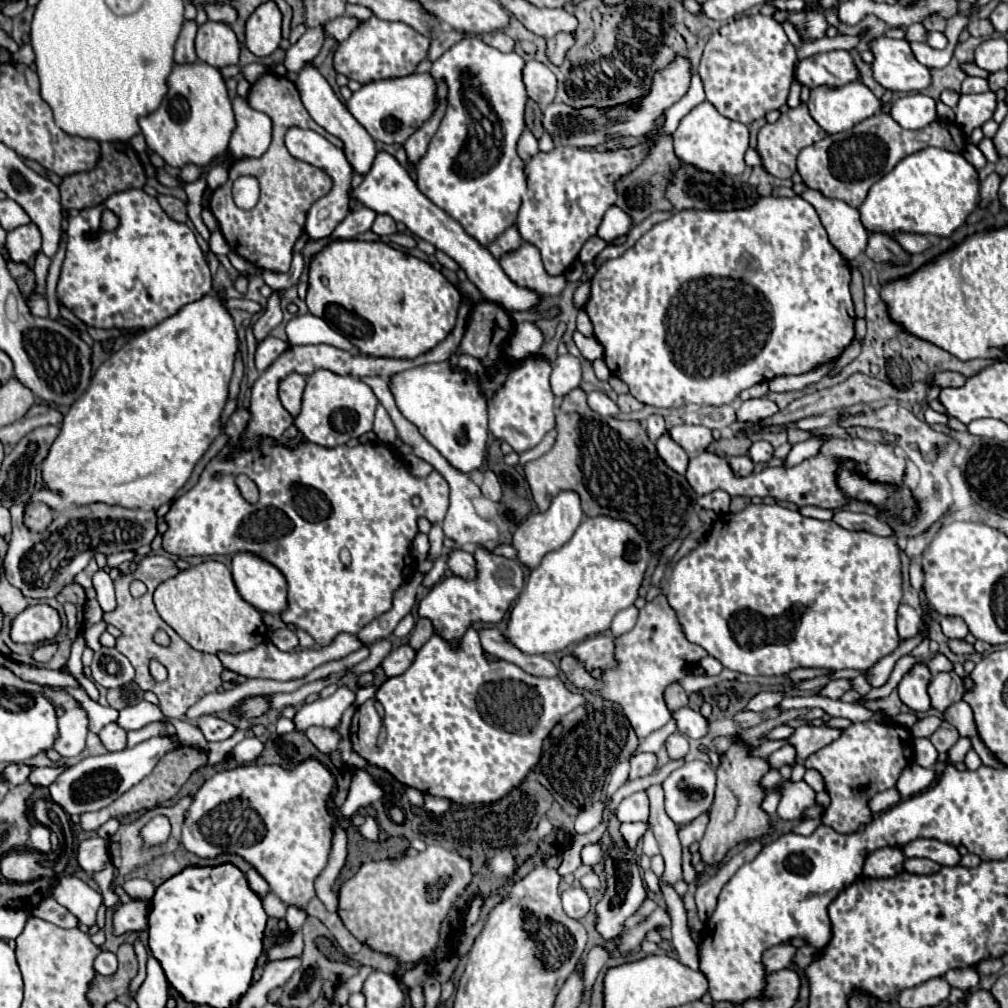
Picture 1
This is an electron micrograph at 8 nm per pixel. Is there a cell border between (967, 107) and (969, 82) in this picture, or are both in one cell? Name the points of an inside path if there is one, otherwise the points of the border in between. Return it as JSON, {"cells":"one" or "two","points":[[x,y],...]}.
{"cells":"two","points":[[961,94],[982,94],[982,92],[988,92],[988,90],[990,90]]}

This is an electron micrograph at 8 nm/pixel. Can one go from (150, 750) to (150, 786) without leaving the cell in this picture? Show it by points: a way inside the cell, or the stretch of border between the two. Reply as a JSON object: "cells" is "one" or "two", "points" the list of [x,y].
{"cells":"two","points":[[131,788],[148,776],[160,761],[160,758],[170,752]]}

